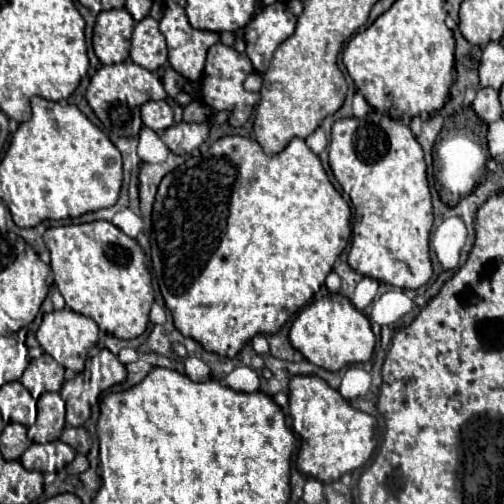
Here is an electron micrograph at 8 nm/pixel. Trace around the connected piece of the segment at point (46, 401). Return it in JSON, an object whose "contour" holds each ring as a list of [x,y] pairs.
{"contour":[[[43,393],[37,401],[36,422],[27,430],[28,438],[35,443],[49,443],[59,439],[65,427],[65,401],[59,393]]]}

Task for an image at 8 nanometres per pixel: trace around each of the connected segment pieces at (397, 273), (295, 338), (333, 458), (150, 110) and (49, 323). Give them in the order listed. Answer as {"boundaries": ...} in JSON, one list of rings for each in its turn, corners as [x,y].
{"boundaries":[[[[369,113],[369,119],[341,119],[331,129],[329,165],[339,181],[341,189],[349,195],[355,207],[353,241],[349,251],[349,267],[365,277],[389,283],[399,289],[419,289],[431,279],[431,257],[429,257],[429,233],[433,227],[431,193],[427,185],[427,167],[423,149],[413,137],[411,129],[401,121]]],[[[339,293],[309,303],[293,321],[289,341],[309,363],[327,371],[341,371],[349,365],[365,363],[371,359],[375,349],[375,335],[371,331],[369,319]]],[[[297,375],[289,381],[289,415],[293,419],[293,431],[301,437],[297,469],[307,477],[333,483],[341,475],[363,467],[373,455],[375,417],[353,409],[339,391],[331,389],[319,377]]],[[[147,101],[141,107],[141,117],[143,117],[143,125],[157,133],[169,129],[175,123],[173,109],[167,105],[167,101]]],[[[61,309],[61,311],[51,311],[43,317],[43,323],[37,329],[37,341],[43,347],[47,355],[51,355],[61,367],[71,369],[75,373],[85,371],[85,361],[89,355],[89,349],[97,343],[97,323],[85,315],[79,315],[71,309]]]]}

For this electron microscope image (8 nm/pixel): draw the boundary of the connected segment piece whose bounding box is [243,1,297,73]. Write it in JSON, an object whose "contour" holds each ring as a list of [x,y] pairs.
{"contour":[[[277,1],[267,5],[263,13],[253,17],[253,21],[245,27],[243,39],[247,45],[247,57],[257,71],[267,71],[275,49],[293,35],[295,23],[297,19],[287,9],[287,5]]]}

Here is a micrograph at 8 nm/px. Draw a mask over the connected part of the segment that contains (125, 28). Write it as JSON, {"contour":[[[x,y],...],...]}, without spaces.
{"contour":[[[111,9],[97,15],[93,49],[103,65],[115,65],[129,59],[133,27],[135,21],[127,9]]]}

